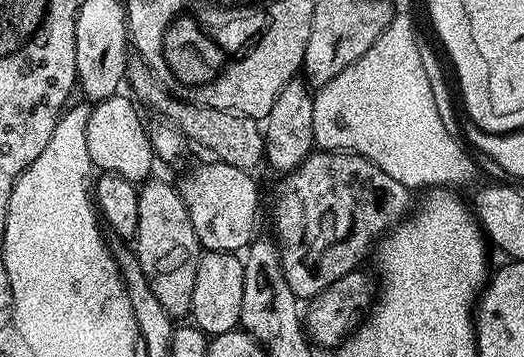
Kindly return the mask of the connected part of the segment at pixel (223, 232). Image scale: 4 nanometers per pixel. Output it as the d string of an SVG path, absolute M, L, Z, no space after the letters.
M209 160L206 166L197 166L179 183L181 198L185 202L187 212L191 216L191 224L195 228L195 236L199 236L202 247L206 251L224 250L241 252L254 241L253 229L257 226L257 205L261 198L257 195L257 182L248 170L240 170L226 162Z

